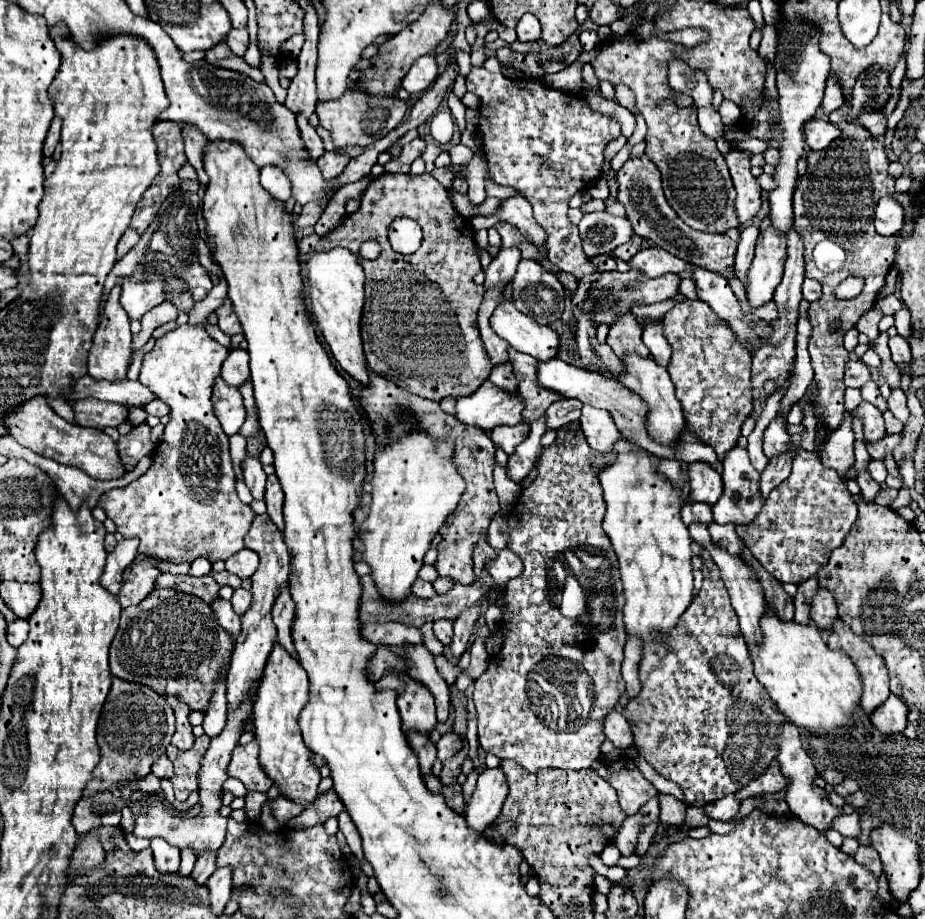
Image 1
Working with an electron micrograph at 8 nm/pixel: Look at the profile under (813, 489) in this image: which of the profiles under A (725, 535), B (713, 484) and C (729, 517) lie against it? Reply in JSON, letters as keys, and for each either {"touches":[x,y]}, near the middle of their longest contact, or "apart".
{"A":{"touches":[739,537]},"B":"apart","C":{"touches":[755,517]}}

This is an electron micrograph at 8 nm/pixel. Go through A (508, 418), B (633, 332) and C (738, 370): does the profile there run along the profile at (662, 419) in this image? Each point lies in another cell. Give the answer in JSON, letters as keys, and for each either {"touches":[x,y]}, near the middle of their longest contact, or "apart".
{"A":"apart","B":{"touches":[636,353]},"C":{"touches":[676,396]}}

